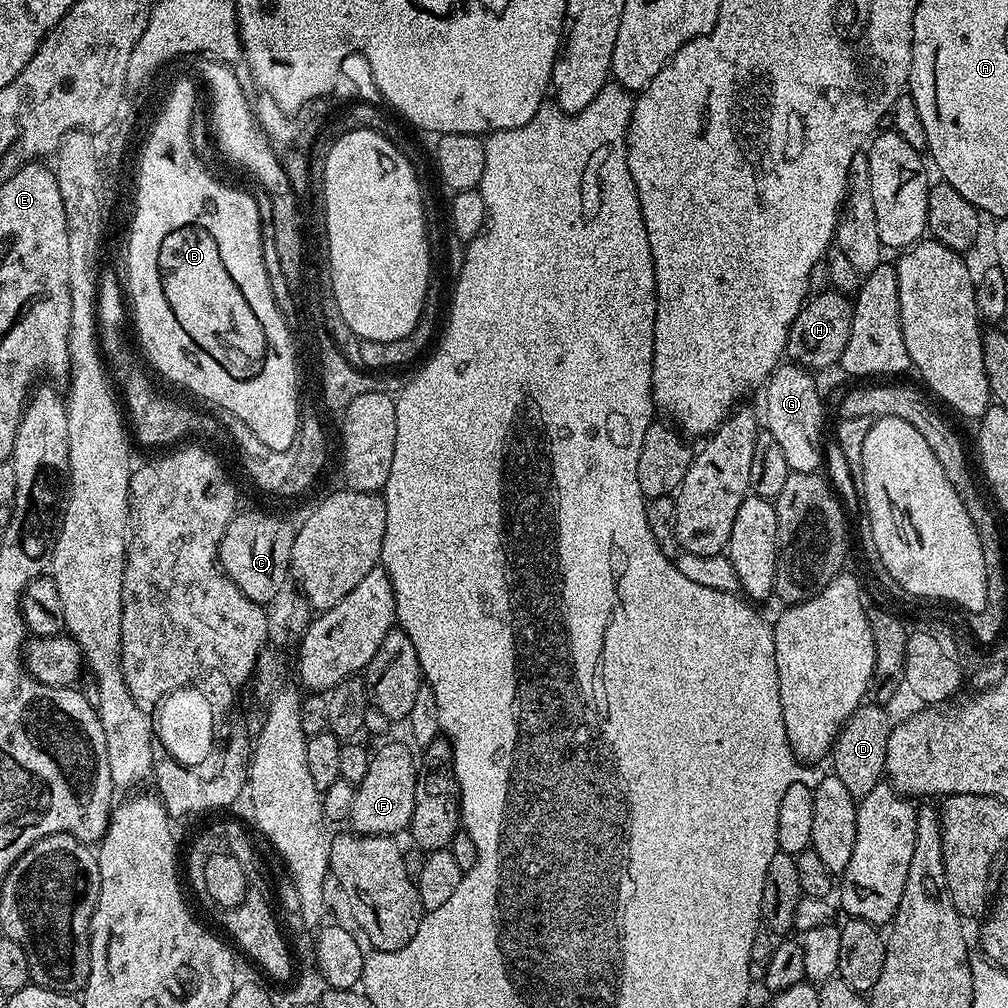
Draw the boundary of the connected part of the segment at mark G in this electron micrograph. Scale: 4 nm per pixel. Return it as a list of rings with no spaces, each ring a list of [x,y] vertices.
[[[784,362],[776,371],[768,377],[764,392],[764,412],[762,408],[762,420],[766,423],[766,430],[774,434],[778,446],[782,446],[782,455],[785,456],[789,469],[794,472],[814,472],[821,466],[820,459],[824,456],[824,444],[820,441],[820,435],[824,432],[824,404],[820,401],[820,392],[816,389],[816,380],[811,371],[800,367],[798,364]]]

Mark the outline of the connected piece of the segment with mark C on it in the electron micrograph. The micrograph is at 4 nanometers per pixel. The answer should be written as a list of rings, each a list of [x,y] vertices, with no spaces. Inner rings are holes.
[[[244,512],[232,517],[220,543],[220,566],[224,573],[255,604],[271,605],[290,580],[292,547],[296,537],[293,525],[268,512]]]

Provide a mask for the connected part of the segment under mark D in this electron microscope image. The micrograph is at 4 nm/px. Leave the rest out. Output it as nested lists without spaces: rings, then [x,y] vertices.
[[[865,702],[856,709],[840,733],[836,735],[836,741],[832,744],[830,761],[832,760],[831,771],[838,778],[842,778],[846,790],[857,798],[870,794],[874,786],[878,786],[885,779],[886,773],[886,742],[890,742],[893,721],[888,721],[888,716],[883,707],[871,702]]]

